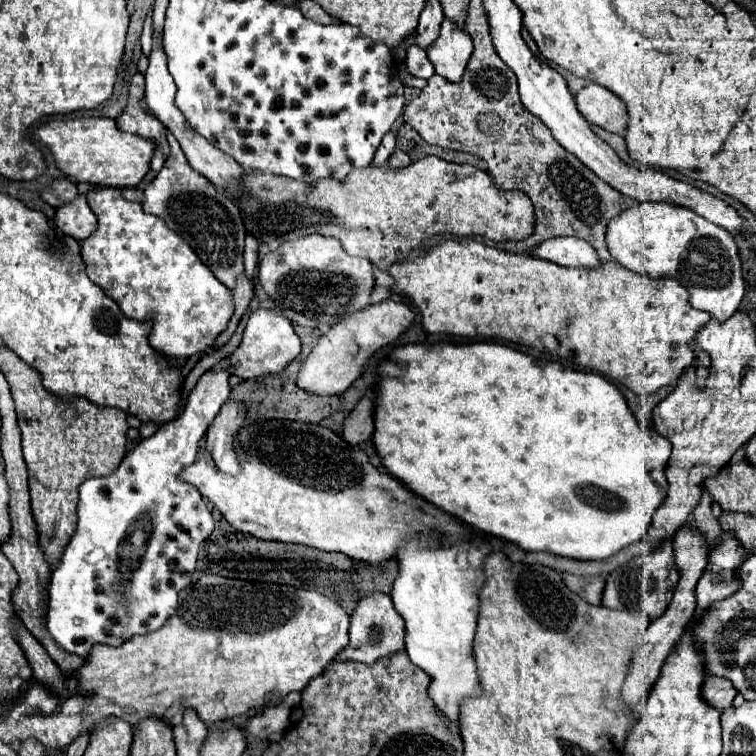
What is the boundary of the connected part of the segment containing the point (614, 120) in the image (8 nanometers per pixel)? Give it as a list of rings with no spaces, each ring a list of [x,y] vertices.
[[[591,82],[577,92],[575,102],[587,122],[605,128],[607,132],[615,132],[621,136],[625,134],[629,122],[627,108],[623,100],[619,100],[619,96],[615,96],[607,88]]]

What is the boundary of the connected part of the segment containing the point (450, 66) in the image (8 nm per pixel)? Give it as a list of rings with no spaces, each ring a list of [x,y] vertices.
[[[445,18],[439,38],[431,48],[427,48],[427,56],[435,68],[435,74],[443,76],[449,82],[461,82],[471,54],[473,42],[469,34]]]

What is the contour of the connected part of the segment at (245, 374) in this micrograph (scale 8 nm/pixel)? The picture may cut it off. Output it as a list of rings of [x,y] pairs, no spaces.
[[[257,308],[247,322],[243,340],[239,348],[231,354],[231,366],[229,372],[237,374],[243,380],[249,378],[259,378],[267,374],[277,374],[285,370],[297,356],[301,354],[301,340],[293,330],[293,324],[279,314],[277,310],[267,310],[267,308]]]

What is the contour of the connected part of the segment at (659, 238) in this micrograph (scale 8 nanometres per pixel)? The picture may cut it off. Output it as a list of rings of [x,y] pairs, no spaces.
[[[643,202],[637,208],[629,208],[609,222],[607,246],[613,260],[617,260],[621,266],[625,266],[631,272],[639,272],[649,278],[675,278],[677,282],[681,282],[689,292],[689,302],[695,308],[709,312],[717,322],[725,322],[727,318],[731,318],[731,314],[737,310],[745,294],[739,248],[733,236],[725,228],[701,218],[689,208],[681,208],[665,202]]]

